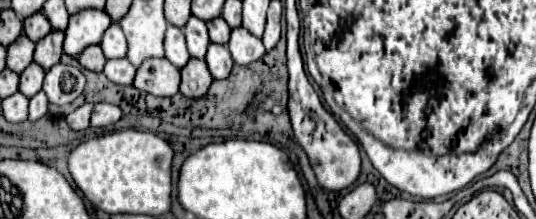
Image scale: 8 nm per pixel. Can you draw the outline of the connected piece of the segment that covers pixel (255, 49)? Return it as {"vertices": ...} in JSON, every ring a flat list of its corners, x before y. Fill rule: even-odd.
{"vertices":[[242,26,232,28,230,40,228,40,226,46,228,46,234,62,244,64,244,66,250,64,250,62,260,60,266,54,266,48,264,48,262,40,252,36,252,34,248,34,248,30,244,30]]}

